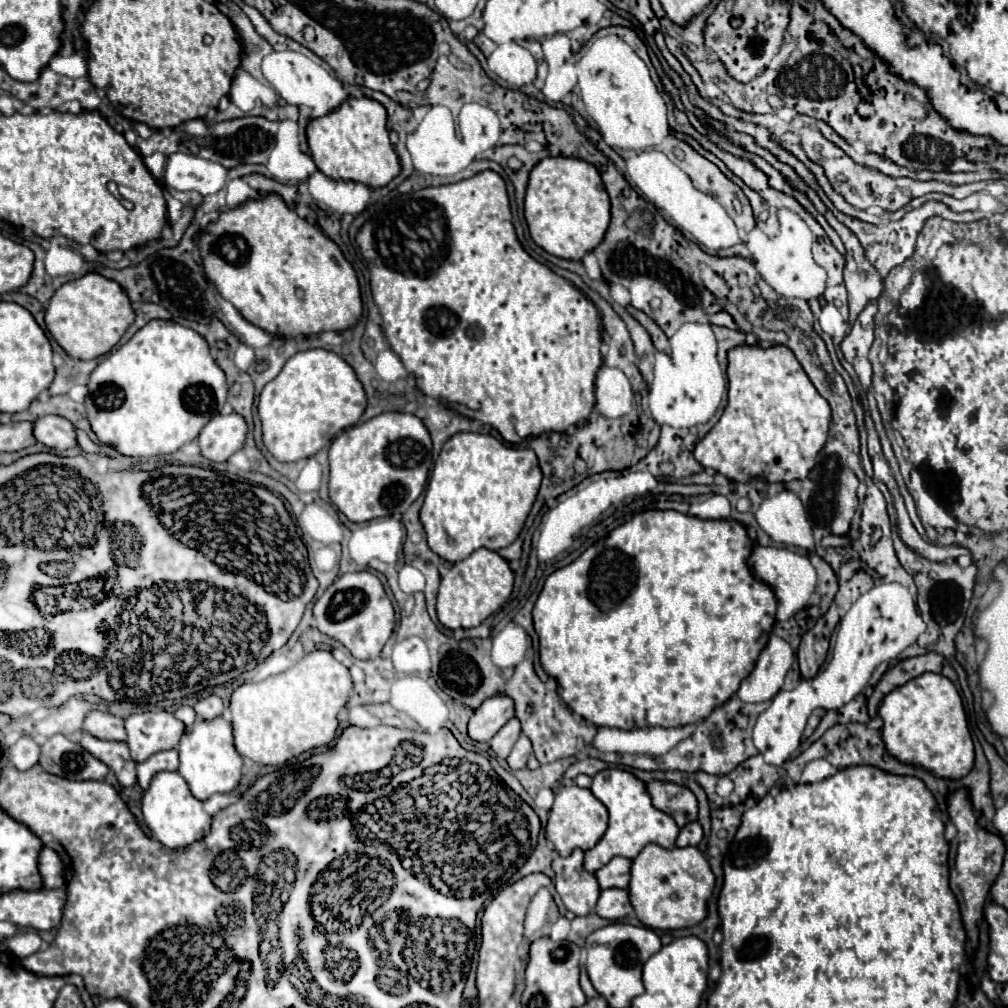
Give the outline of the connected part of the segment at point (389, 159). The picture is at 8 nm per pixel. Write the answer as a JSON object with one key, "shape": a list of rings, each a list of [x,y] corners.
{"shape":[[[348,98],[340,108],[330,112],[330,116],[310,120],[306,136],[318,170],[332,180],[352,180],[368,188],[382,188],[402,172],[388,138],[386,108],[376,100]]]}

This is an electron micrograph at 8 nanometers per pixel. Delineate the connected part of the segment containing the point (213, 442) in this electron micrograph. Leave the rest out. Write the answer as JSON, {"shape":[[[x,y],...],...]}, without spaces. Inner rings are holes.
{"shape":[[[216,414],[198,434],[198,446],[202,456],[212,462],[226,462],[236,450],[244,446],[246,440],[246,422],[242,416]]]}

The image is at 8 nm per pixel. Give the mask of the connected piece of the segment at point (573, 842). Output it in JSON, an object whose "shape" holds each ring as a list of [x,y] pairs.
{"shape":[[[562,786],[556,792],[554,806],[550,810],[550,818],[546,824],[546,838],[554,844],[560,856],[568,856],[574,848],[580,850],[592,848],[606,832],[606,826],[608,826],[608,810],[598,798],[594,798],[590,790],[578,786]]]}

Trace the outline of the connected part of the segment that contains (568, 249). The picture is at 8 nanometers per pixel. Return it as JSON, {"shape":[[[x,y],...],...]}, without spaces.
{"shape":[[[544,158],[530,172],[524,216],[532,240],[548,254],[566,260],[582,260],[606,236],[610,224],[610,198],[598,170],[578,158]]]}

